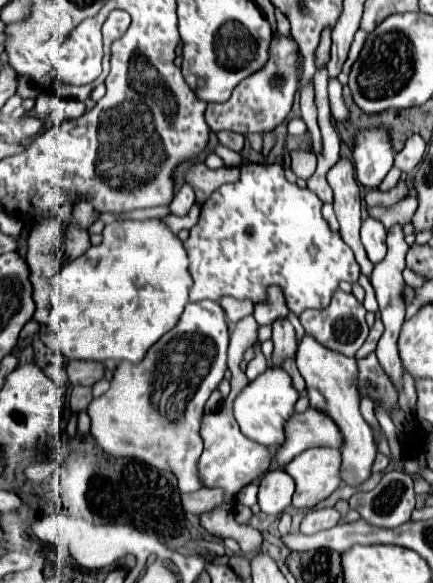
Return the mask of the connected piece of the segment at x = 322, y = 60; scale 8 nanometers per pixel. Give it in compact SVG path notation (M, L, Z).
M326 27L326 29L322 31L322 41L320 41L318 51L316 51L316 67L326 65L328 57L330 57L330 33L332 33L330 27Z

